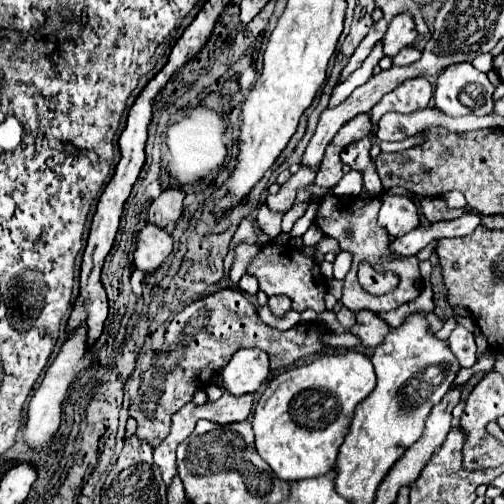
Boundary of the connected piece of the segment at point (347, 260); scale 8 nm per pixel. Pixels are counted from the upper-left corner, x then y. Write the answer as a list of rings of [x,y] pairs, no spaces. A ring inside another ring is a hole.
[[[339,252],[335,262],[333,262],[333,276],[335,280],[343,280],[345,274],[349,272],[351,268],[351,254],[349,252]]]

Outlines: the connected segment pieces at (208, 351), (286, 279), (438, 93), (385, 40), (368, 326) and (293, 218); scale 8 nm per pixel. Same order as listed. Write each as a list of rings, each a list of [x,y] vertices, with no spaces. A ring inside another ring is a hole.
[[[223,288],[211,296],[205,296],[185,310],[181,310],[165,332],[161,350],[155,352],[151,368],[143,374],[139,396],[129,406],[129,416],[137,420],[137,436],[159,446],[169,434],[171,416],[189,400],[197,388],[207,388],[211,378],[231,360],[241,348],[261,348],[269,354],[271,370],[281,370],[295,360],[315,354],[323,348],[319,336],[323,332],[313,324],[297,324],[287,332],[273,332],[257,316],[257,308],[247,302],[245,294],[237,288]]]
[[[269,242],[269,244],[261,246],[259,254],[253,258],[253,264],[249,264],[249,268],[245,272],[257,278],[259,290],[263,290],[267,296],[283,294],[283,296],[291,298],[291,310],[295,310],[295,312],[303,312],[307,308],[311,308],[315,312],[325,310],[323,296],[327,292],[327,284],[325,284],[325,278],[321,276],[317,260],[313,260],[311,256],[305,256],[297,248],[289,248],[289,244],[285,246],[279,242]]]
[[[451,64],[445,68],[435,86],[433,102],[435,108],[449,114],[449,116],[465,116],[465,114],[475,114],[475,116],[485,116],[493,112],[493,90],[495,86],[489,82],[487,74],[475,70],[471,64]]]
[[[399,14],[397,18],[391,20],[391,24],[387,26],[387,32],[381,38],[383,54],[385,56],[397,56],[399,50],[413,44],[415,36],[417,36],[417,30],[415,30],[413,18],[409,14]]]
[[[361,310],[361,312],[357,312],[355,326],[351,326],[343,332],[351,332],[353,336],[357,336],[361,340],[361,346],[375,348],[381,344],[383,336],[387,336],[389,330],[391,328],[381,318],[377,318],[371,310]]]
[[[295,206],[295,208],[291,208],[289,212],[285,212],[285,216],[283,216],[283,234],[291,234],[293,224],[295,224],[303,214],[305,214],[305,208],[303,208],[303,206]]]

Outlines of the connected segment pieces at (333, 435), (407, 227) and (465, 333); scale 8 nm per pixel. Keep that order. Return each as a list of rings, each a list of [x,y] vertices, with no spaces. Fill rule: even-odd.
[[[349,350],[343,354],[325,354],[311,364],[291,368],[273,378],[267,386],[267,392],[261,396],[255,414],[253,414],[253,432],[255,448],[259,456],[271,466],[271,470],[287,482],[317,478],[329,472],[337,460],[339,446],[343,444],[345,432],[349,430],[349,420],[353,420],[355,406],[369,396],[375,388],[375,374],[369,358],[361,352]]]
[[[381,194],[379,226],[389,232],[389,236],[403,236],[419,226],[419,210],[409,196]]]
[[[457,326],[449,336],[449,346],[463,368],[471,368],[475,364],[475,338],[469,330]]]

